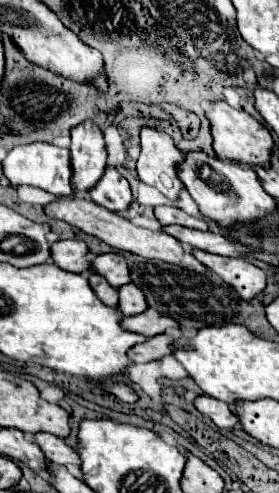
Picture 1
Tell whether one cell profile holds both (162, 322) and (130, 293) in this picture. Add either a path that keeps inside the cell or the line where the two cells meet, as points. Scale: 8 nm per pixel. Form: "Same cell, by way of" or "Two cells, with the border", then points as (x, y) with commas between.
Two cells, with the border (122, 315), (138, 315), (138, 313), (142, 313), (142, 311), (145, 311), (147, 308)

